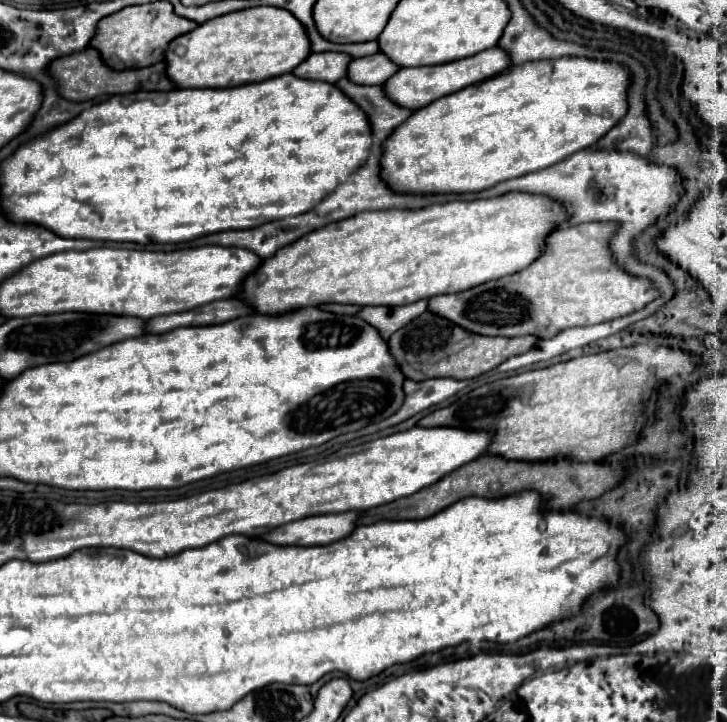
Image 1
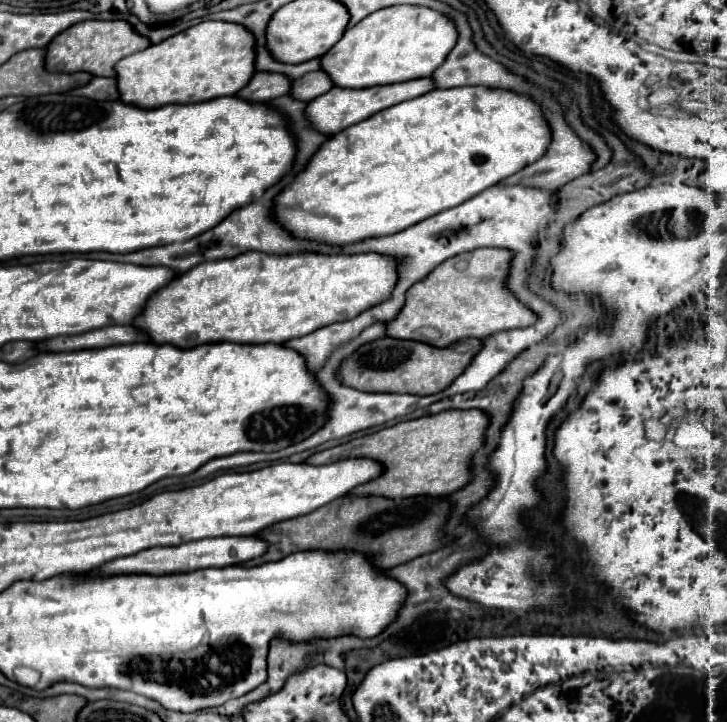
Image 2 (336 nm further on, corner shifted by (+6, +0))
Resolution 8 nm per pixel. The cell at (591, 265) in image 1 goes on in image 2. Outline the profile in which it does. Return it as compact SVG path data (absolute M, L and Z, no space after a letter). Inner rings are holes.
M475 249L445 259L407 291L403 309L385 323L387 337L421 341L433 347L449 347L465 337L483 339L497 331L531 325L537 315L523 307L505 285L511 257L509 251Z

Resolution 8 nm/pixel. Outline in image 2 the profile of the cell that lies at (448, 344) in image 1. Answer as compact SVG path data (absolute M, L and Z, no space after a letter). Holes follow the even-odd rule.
M381 337L361 345L355 353L341 361L337 377L343 385L371 391L371 393L409 393L409 395L433 395L443 391L481 349L479 339L463 339L461 343L445 349L437 349L417 341L399 341Z

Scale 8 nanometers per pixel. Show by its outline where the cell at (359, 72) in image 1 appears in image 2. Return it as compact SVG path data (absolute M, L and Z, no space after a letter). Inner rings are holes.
M313 71L313 73L307 73L299 79L295 79L291 83L289 95L297 101L311 101L311 99L323 95L325 91L329 91L331 87L333 87L333 83L329 81L329 77L323 71Z

